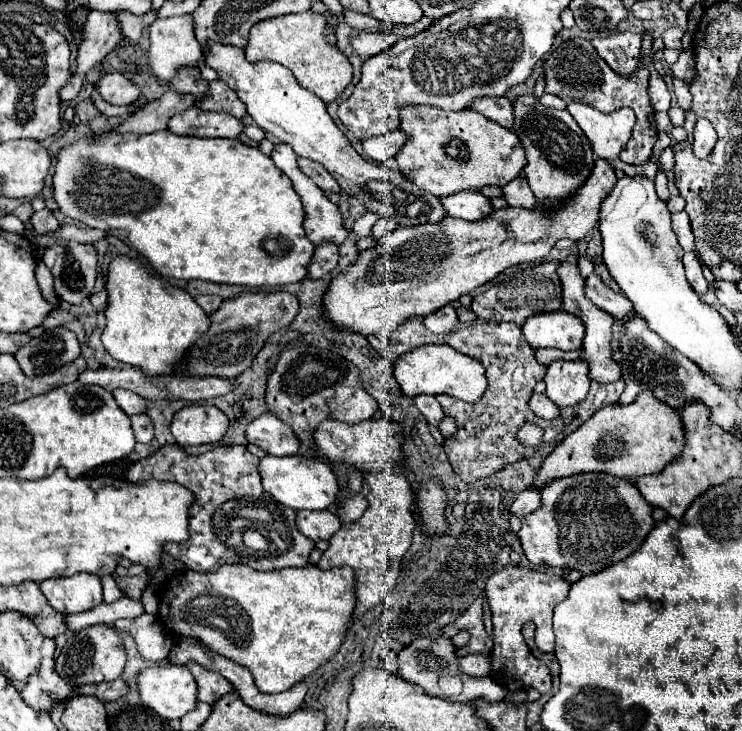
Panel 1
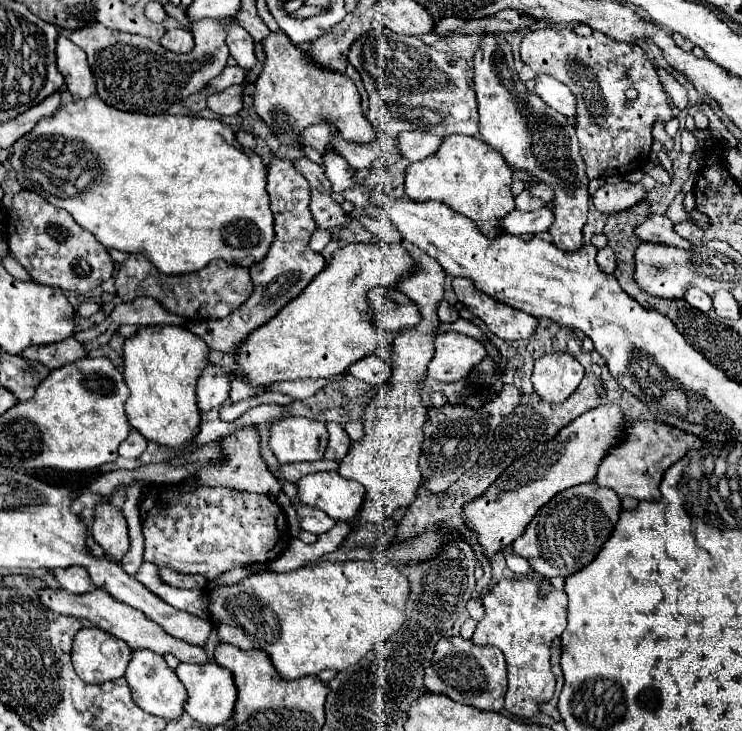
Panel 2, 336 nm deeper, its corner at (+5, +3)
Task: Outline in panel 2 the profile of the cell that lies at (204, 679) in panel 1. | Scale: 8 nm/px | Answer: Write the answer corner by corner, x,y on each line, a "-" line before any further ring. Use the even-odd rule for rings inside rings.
43,589
41,593
41,601
51,607
51,611
55,613
61,613
61,615
73,615
77,619
89,619
93,621
93,625
97,625
99,629
111,633
113,637
117,639
123,639
133,651
139,651
139,649
149,649
157,655
165,655
165,653
171,653
175,655
179,661
187,661
187,663
203,663
203,661
209,661
207,653
201,649
201,647
195,647
195,645
189,645
185,641
179,641
175,637
171,637
169,633
165,633
159,625
151,623
147,617
143,617
143,613
131,609
129,605
123,605
119,601
115,601
107,591
103,589
95,589
91,593
83,593
83,595
73,595
73,593
67,593
67,591
55,591
55,589

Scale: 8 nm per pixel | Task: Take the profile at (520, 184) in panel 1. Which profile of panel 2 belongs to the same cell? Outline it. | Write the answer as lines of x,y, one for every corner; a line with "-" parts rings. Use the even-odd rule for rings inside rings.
523,189
517,197
515,197
515,207
519,211
535,211
535,209
541,209
545,203
539,199
539,197
533,197
527,189

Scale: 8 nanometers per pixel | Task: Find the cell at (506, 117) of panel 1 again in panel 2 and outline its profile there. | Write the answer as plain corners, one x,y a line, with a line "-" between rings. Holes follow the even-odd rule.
373,29
363,37
359,37
355,45
351,45
349,63
359,71
363,87
369,93
367,119
371,121
377,133
391,133
395,137
403,131
425,131
425,133
435,133
439,137
479,133
477,125
479,115
473,91
473,69
467,65
465,59
435,51
417,37
391,33
389,29

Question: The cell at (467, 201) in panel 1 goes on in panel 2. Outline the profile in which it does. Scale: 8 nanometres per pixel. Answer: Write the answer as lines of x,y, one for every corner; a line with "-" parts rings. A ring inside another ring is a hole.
545,205
539,211
531,211
531,213
523,213
523,211
515,209
501,223
503,223
505,231
511,235
523,235
523,233
535,235
541,231
547,231
553,221
555,221
553,209
551,209
551,205

